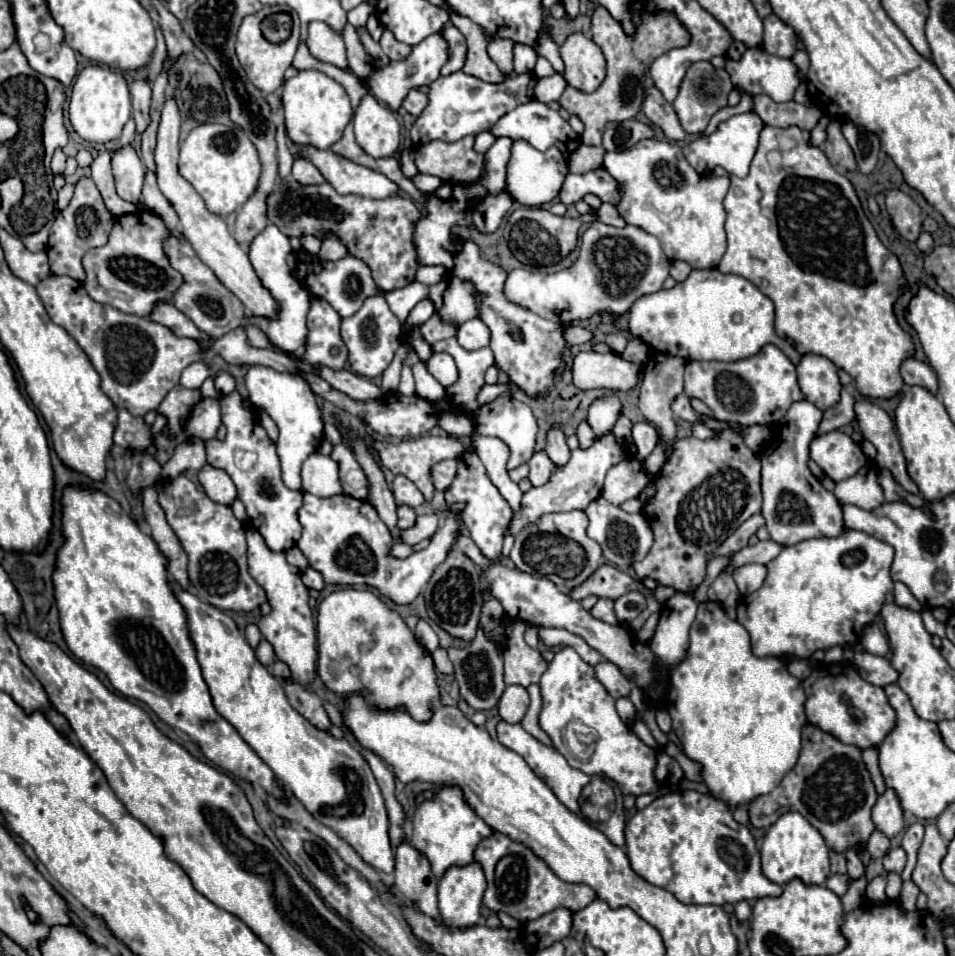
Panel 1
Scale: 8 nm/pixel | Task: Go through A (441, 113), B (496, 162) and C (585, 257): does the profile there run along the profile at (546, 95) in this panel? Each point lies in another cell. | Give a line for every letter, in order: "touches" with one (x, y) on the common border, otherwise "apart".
A: touches (535, 87)
B: apart
C: apart

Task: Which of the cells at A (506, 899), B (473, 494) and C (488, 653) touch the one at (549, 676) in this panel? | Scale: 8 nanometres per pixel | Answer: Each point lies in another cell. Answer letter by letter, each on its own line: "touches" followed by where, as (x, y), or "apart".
A: apart
B: apart
C: apart

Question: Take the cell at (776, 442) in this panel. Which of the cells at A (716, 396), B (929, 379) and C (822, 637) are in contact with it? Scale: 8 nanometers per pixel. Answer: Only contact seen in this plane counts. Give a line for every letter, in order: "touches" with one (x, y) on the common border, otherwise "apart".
A: touches (787, 411)
B: apart
C: touches (815, 537)

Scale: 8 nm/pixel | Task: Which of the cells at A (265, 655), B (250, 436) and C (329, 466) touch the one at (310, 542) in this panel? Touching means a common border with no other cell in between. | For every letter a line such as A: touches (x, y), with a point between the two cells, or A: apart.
A: apart
B: touches (299, 519)
C: touches (321, 496)

